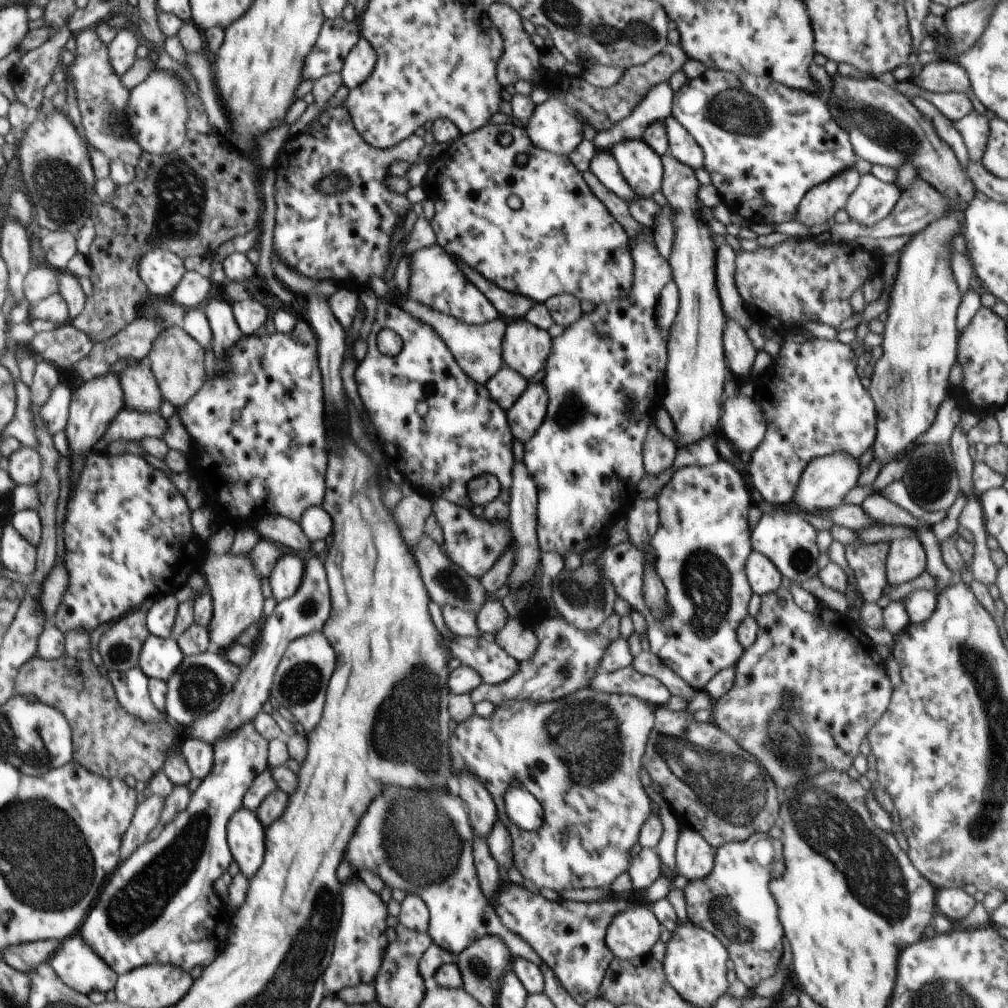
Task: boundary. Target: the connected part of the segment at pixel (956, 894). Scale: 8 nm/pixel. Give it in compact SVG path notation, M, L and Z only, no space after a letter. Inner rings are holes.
M945 888L936 893L936 907L953 923L966 918L976 906L976 900L961 888Z

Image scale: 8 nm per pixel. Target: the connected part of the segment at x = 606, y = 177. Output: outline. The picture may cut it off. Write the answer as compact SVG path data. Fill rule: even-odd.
M596 151L589 164L589 170L610 192L625 200L626 204L638 199L638 194L626 182L611 151Z

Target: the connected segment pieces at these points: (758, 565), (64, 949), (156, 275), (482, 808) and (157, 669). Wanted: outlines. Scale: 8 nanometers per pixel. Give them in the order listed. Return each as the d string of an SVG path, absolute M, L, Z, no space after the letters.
M753 550L748 556L745 572L752 592L758 596L772 593L786 583L772 561L758 551Z
M79 932L61 940L58 950L47 963L66 986L86 995L90 992L111 995L118 980L116 972L98 954L94 954L90 946L86 946Z
M155 248L138 260L138 274L154 296L172 296L186 274L180 254Z
M470 772L458 774L459 797L465 802L475 836L486 838L497 820L497 808L484 784Z
M150 633L140 650L138 666L148 678L157 678L167 683L172 672L176 672L176 668L182 664L182 660L184 654L177 641L172 638L160 638Z

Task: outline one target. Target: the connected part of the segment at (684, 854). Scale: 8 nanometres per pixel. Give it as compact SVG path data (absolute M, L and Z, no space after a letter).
M681 826L676 847L676 872L689 882L706 878L714 866L715 849L692 827Z

